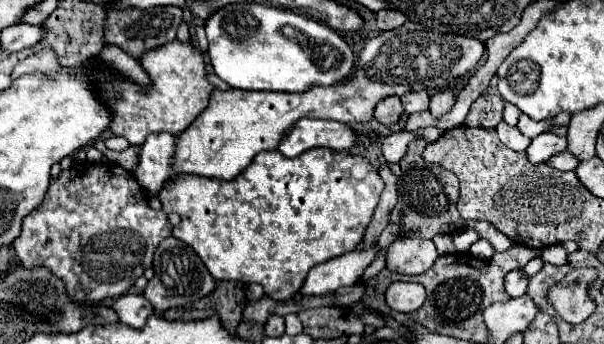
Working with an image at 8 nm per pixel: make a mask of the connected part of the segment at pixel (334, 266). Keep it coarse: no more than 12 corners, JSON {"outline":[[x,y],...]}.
{"outline":[[377,245],[315,265],[303,295],[353,285],[371,265]]}

